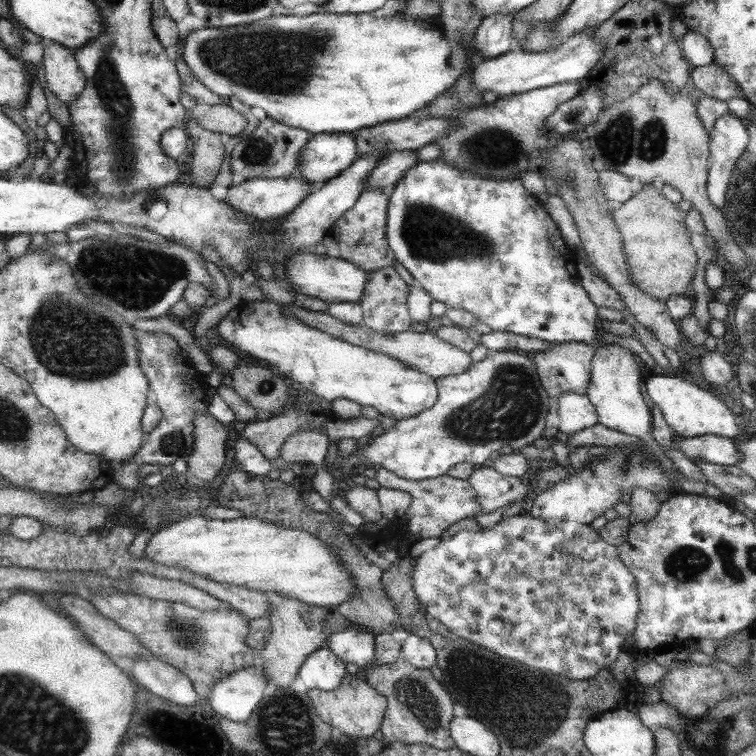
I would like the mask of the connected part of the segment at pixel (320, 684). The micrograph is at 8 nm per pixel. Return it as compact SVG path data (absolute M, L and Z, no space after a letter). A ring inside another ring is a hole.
M323 647L306 657L298 679L308 689L332 692L340 687L346 674L346 663L342 658Z

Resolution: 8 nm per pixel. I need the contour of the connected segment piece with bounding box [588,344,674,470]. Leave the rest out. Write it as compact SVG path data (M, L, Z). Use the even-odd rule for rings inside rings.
M604 344L598 348L593 358L593 378L590 382L588 398L597 408L598 423L624 434L642 439L648 450L668 470L672 470L674 462L667 457L662 446L652 436L652 414L648 404L642 400L640 392L640 366L634 360L634 352L622 348L618 344Z

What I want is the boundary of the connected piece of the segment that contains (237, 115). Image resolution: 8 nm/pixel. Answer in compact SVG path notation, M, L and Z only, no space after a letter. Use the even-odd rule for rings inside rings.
M230 104L208 106L203 116L192 119L200 122L206 130L229 134L231 137L241 135L247 124L246 116L230 107Z

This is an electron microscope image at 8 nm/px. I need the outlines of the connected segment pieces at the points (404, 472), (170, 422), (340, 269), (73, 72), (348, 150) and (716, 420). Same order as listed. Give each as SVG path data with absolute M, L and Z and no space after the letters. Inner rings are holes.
M496 351L492 355L488 354L482 361L473 363L464 374L437 378L437 391L440 396L436 405L416 416L400 419L392 429L376 435L375 438L367 438L369 442L362 446L360 452L356 449L347 458L344 457L343 461L337 459L330 465L330 471L332 474L342 470L349 473L358 466L360 460L360 464L380 464L400 478L425 481L445 476L452 466L463 462L482 466L492 452L519 452L521 448L542 436L548 406L552 405L548 404L547 391L540 386L536 371L536 363L522 356L522 353Z
M143 332L138 336L138 361L140 368L149 380L149 386L153 388L152 394L156 397L156 403L162 409L162 420L148 436L146 436L141 450L118 471L113 471L113 482L120 488L134 490L138 485L138 468L144 464L164 464L168 467L178 458L187 458L194 449L194 419L198 413L206 413L210 399L207 399L207 391L211 387L206 382L206 373L198 374L190 370L178 358L180 344L164 332Z
M312 250L294 256L286 264L286 275L289 281L294 283L297 294L318 297L329 303L358 303L369 282L367 272L357 268L352 262L326 255L319 256Z
M52 42L43 52L48 90L64 104L74 102L85 90L88 79L68 47Z
M320 133L312 135L301 151L296 172L318 187L342 175L356 158L356 137L352 133Z
M666 373L648 379L646 391L652 402L662 411L667 424L674 430L673 433L685 438L714 434L734 439L734 436L740 432L740 428L736 426L736 416L732 414L732 410L724 404L724 401L711 394L710 391L703 390L697 384Z

